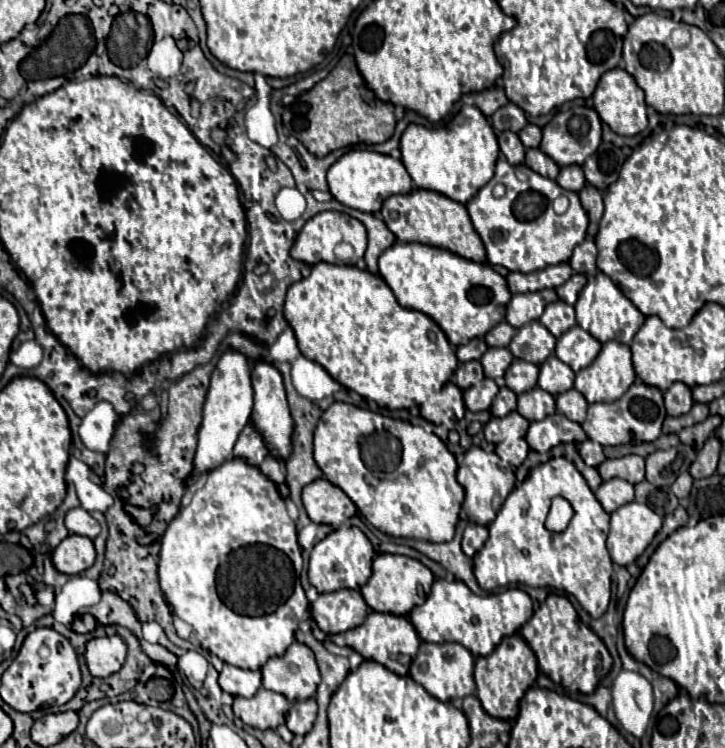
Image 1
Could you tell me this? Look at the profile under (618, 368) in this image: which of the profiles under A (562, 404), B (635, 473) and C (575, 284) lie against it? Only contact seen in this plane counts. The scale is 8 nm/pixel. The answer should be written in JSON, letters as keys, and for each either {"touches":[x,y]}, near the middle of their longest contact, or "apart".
{"A":{"touches":[582,394]},"B":"apart","C":"apart"}

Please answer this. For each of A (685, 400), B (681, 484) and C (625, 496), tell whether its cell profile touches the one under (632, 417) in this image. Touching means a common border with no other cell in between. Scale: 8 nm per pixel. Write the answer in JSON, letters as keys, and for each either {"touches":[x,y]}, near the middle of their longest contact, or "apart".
{"A":{"touches":[664,403]},"B":"apart","C":"apart"}

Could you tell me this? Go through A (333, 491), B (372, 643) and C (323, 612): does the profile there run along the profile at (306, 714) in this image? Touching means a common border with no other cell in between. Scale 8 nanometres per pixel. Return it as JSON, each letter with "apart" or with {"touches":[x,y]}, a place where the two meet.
{"A":"apart","B":"apart","C":"apart"}

